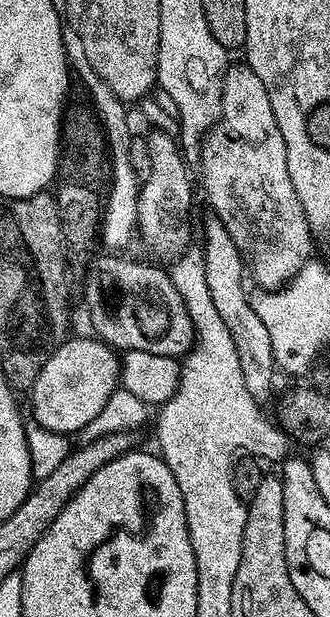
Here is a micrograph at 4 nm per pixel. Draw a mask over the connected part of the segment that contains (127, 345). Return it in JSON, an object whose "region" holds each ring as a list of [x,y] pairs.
{"region":[[[99,254],[91,262],[85,276],[86,315],[94,326],[93,334],[107,346],[119,352],[139,351],[157,355],[182,357],[194,346],[194,326],[186,312],[184,301],[175,289],[169,274],[158,267],[149,267],[146,263],[133,263],[130,259],[121,259],[121,254]]]}

